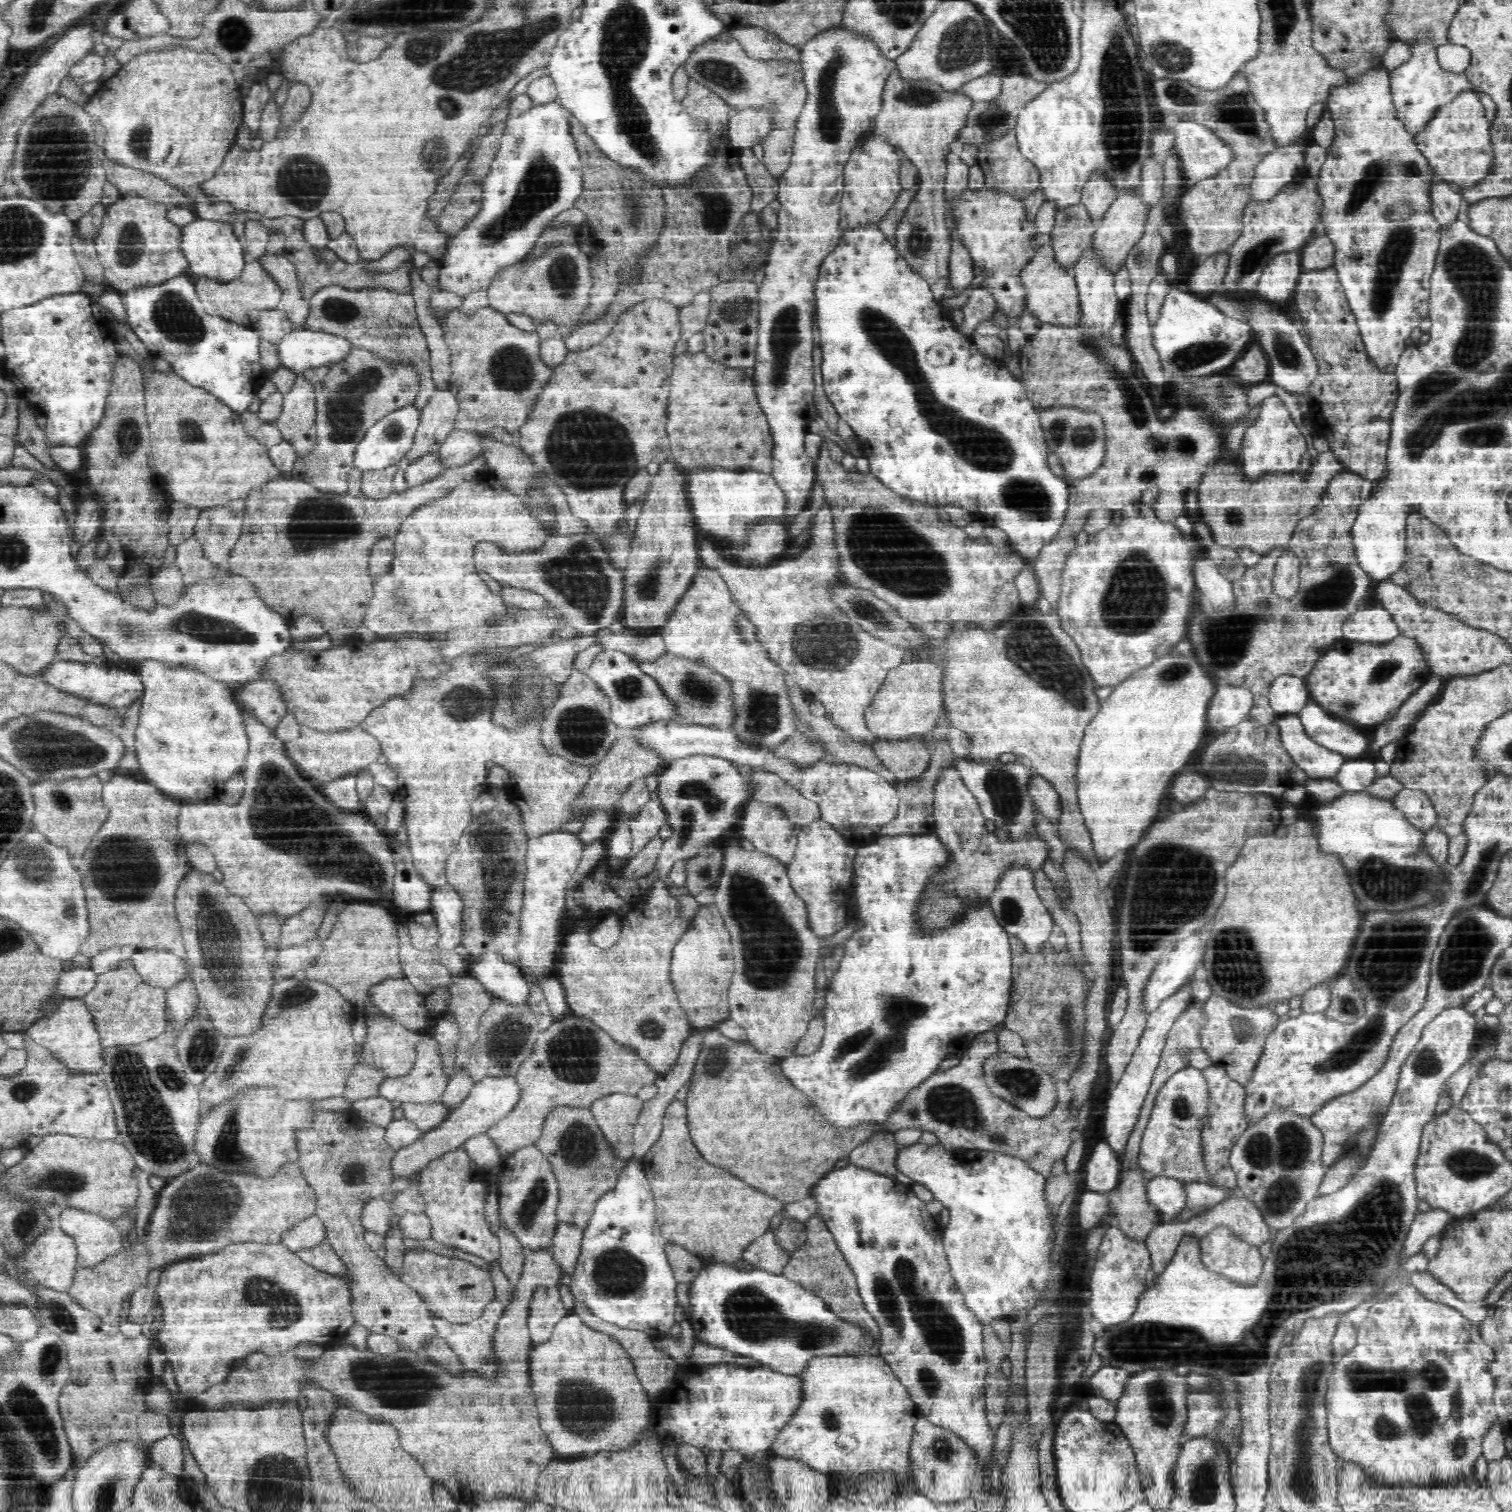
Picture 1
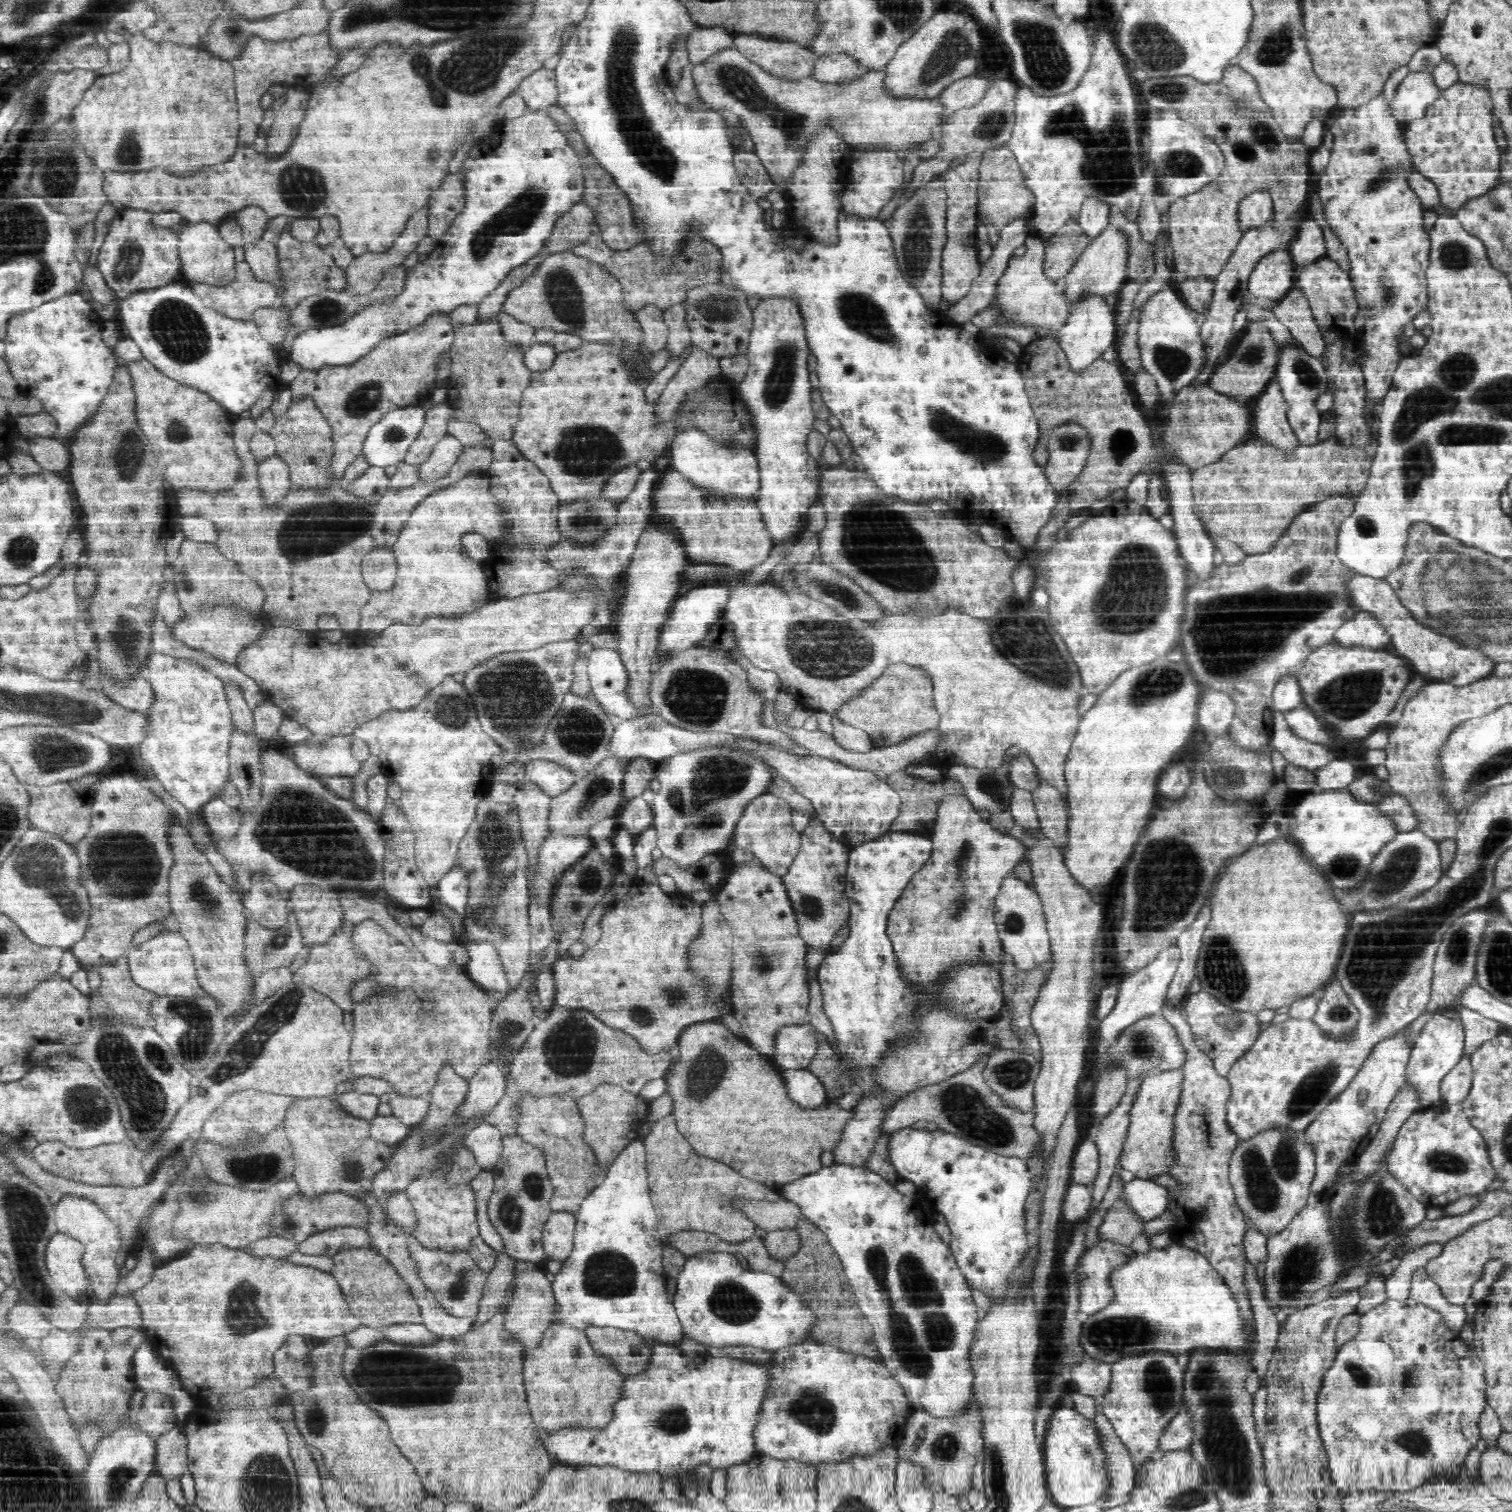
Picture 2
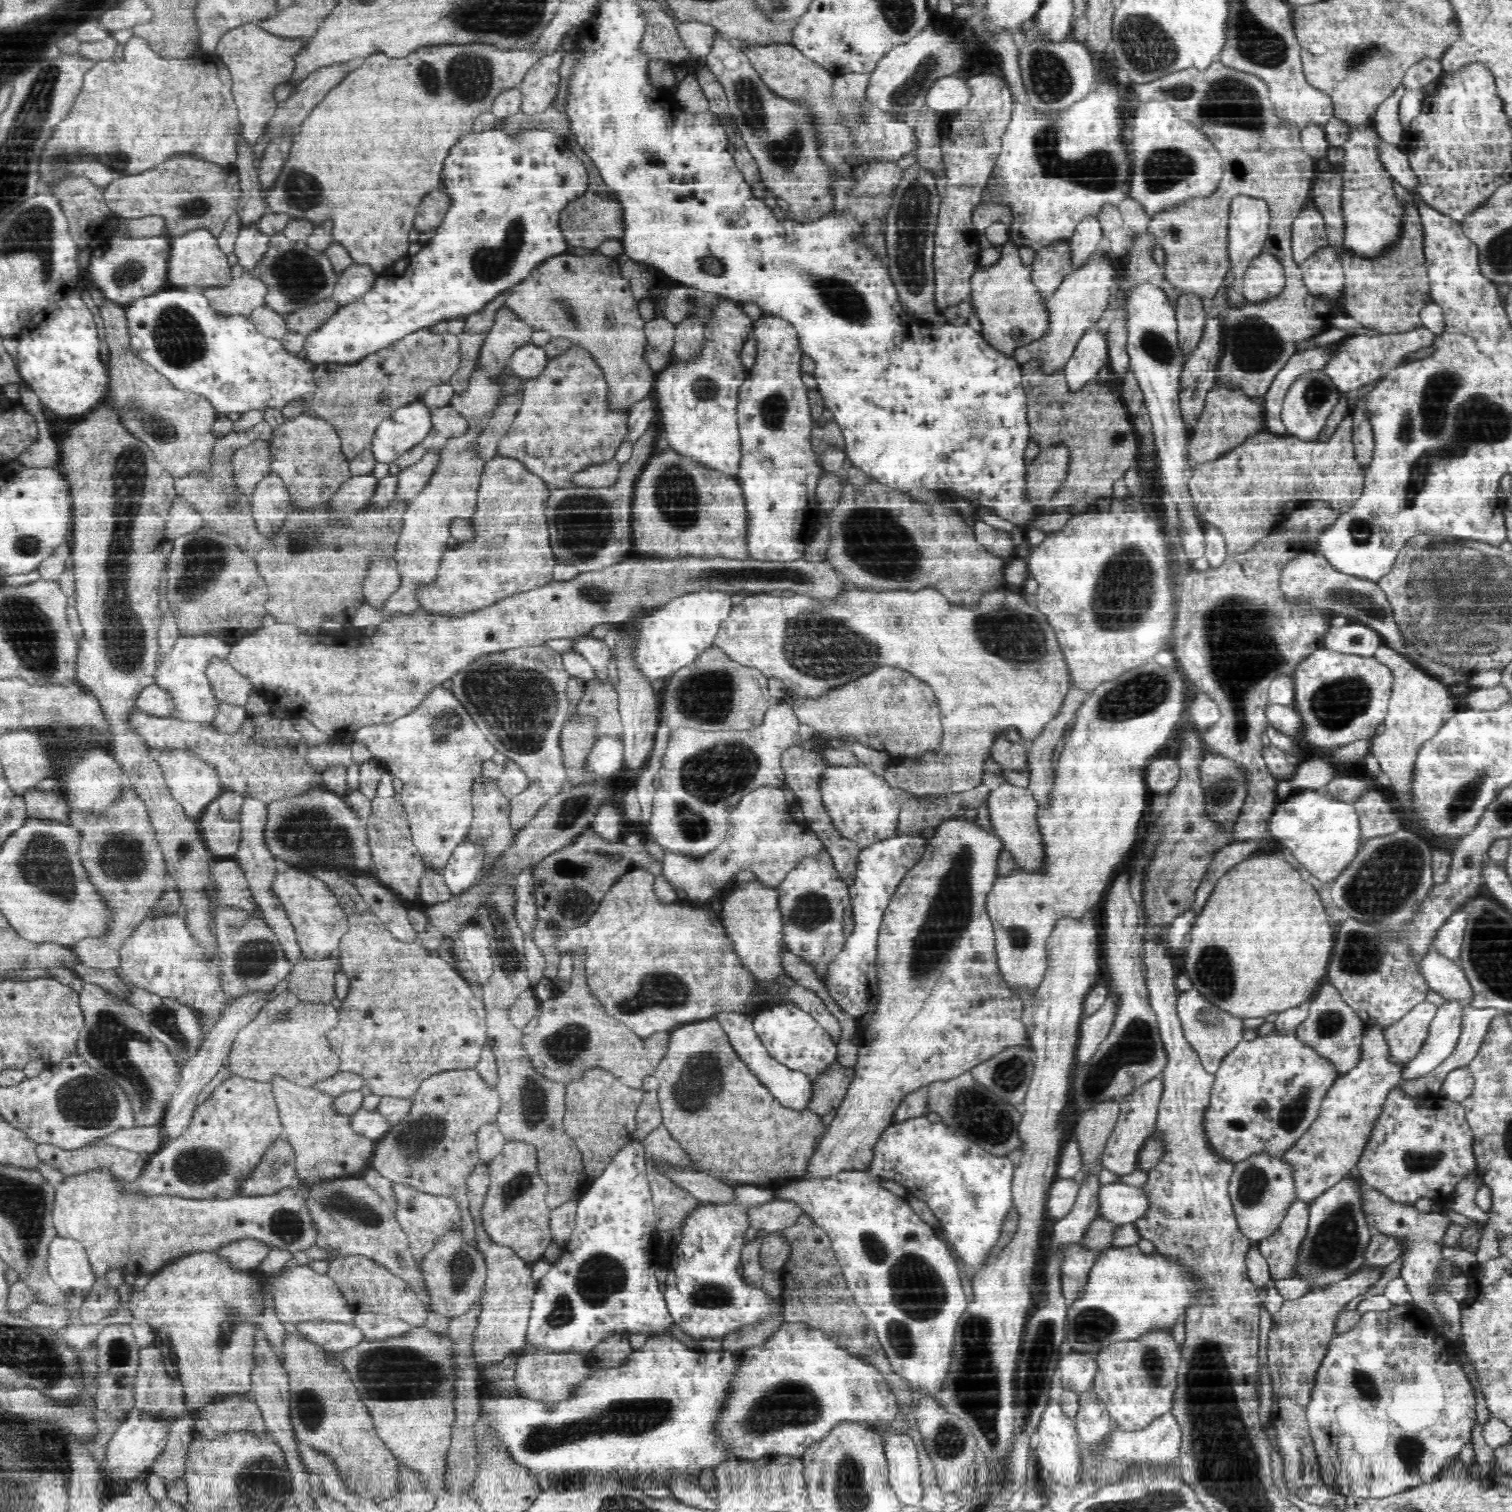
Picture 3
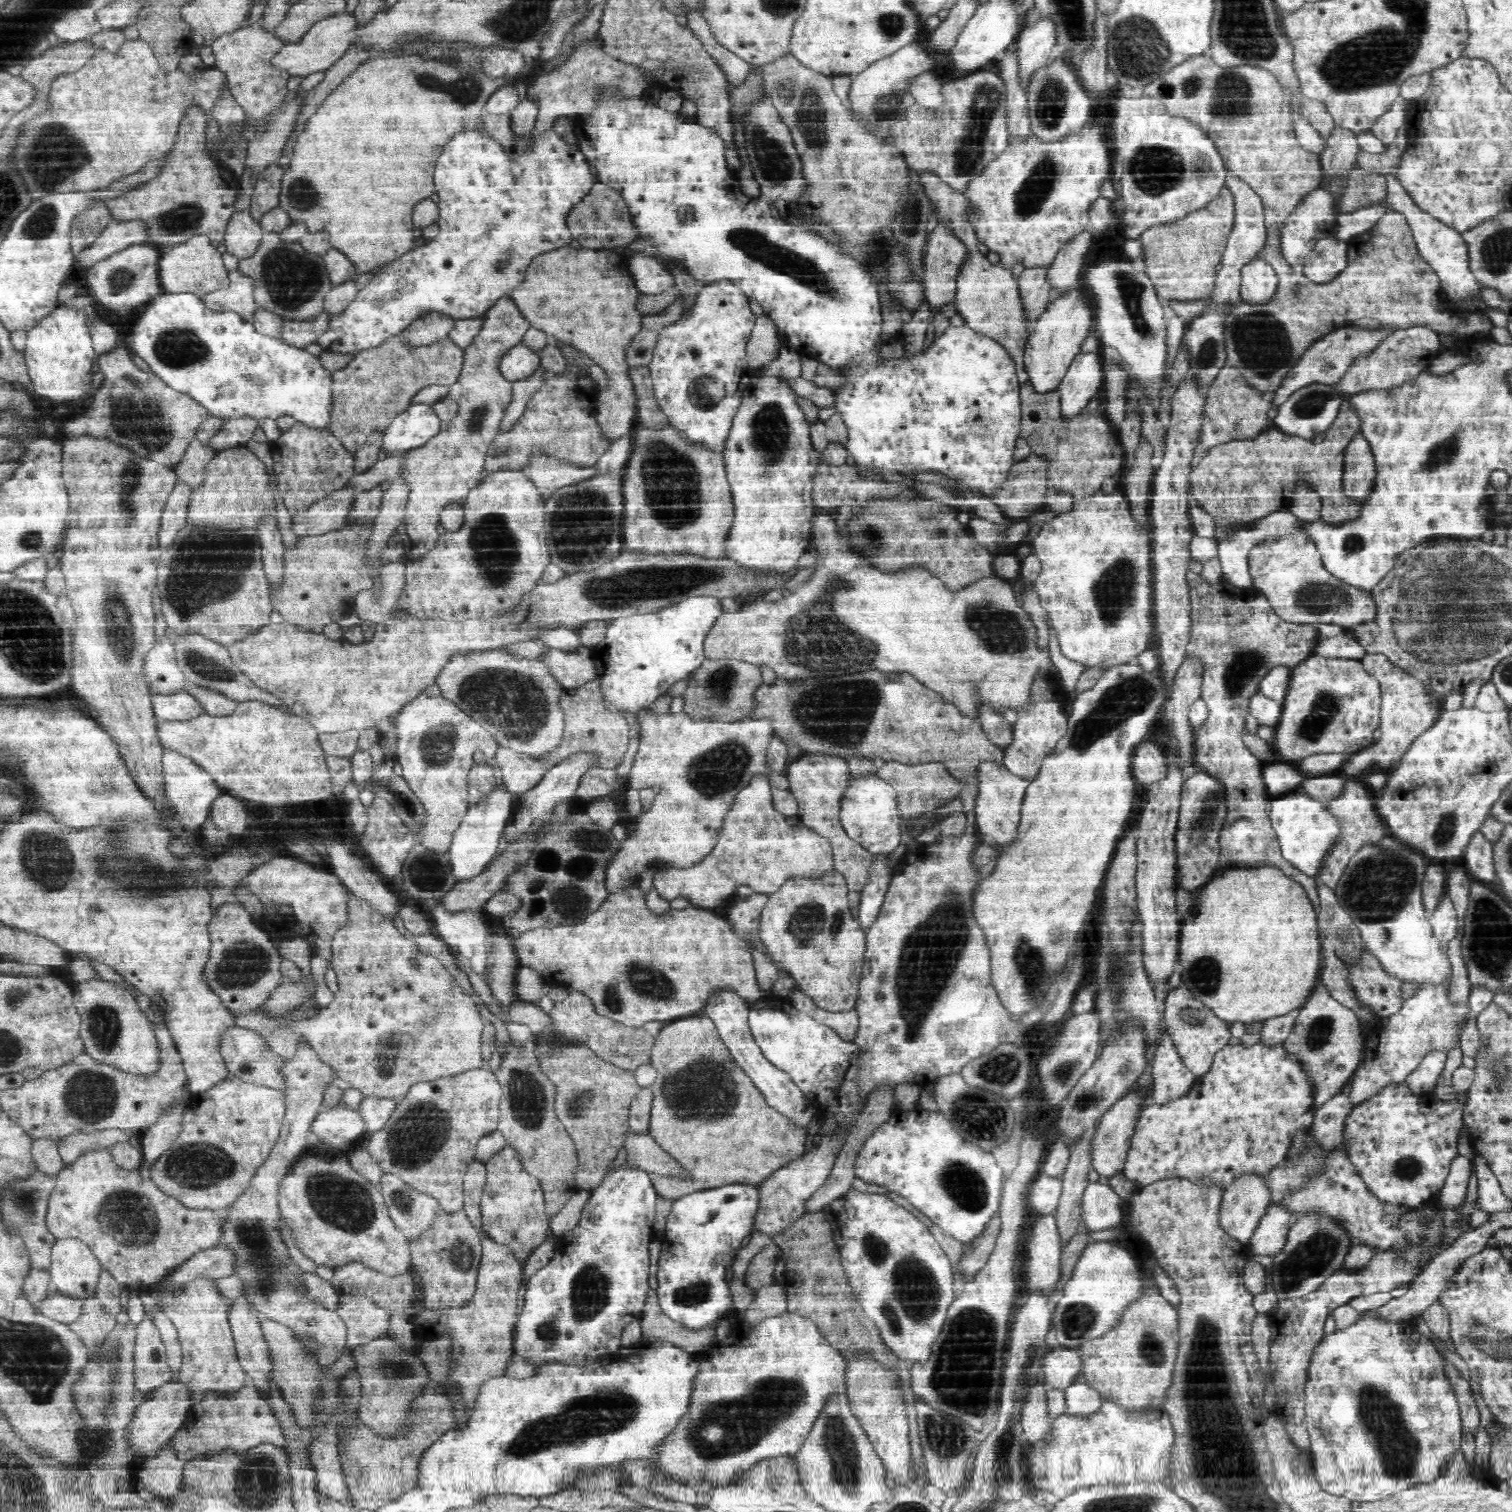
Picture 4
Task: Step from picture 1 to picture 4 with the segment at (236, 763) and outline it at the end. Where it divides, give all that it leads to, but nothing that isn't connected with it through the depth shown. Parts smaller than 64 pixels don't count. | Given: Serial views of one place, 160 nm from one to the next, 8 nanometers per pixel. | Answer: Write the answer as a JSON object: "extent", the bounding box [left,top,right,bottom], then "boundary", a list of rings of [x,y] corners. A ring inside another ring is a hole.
{"extent":[163,749,221,833],"boundary":[[[163,749],[163,773],[166,781],[166,794],[178,811],[177,818],[182,826],[191,833],[199,833],[206,818],[209,818],[212,803],[221,795],[221,788],[213,779],[213,775],[205,768],[198,766],[194,760],[183,757],[176,751]]]}

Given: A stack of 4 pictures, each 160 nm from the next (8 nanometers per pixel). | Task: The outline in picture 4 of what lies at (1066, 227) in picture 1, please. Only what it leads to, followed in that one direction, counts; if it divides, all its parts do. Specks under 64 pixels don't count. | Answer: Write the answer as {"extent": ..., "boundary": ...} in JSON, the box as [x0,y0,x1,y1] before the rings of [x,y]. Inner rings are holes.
{"extent":[1017,264,1055,321],"boundary":[[[1051,264],[1025,268],[1017,280],[1030,321],[1036,321],[1055,296],[1053,284],[1048,278],[1050,269]]]}

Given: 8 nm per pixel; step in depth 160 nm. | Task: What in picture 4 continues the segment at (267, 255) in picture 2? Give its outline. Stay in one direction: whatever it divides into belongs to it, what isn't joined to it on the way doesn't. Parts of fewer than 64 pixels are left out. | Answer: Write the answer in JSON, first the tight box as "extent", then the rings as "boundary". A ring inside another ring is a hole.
{"extent":[225,209,264,259],"boundary":[[[249,209],[235,211],[225,232],[227,252],[239,259],[250,258],[260,248],[264,230]]]}

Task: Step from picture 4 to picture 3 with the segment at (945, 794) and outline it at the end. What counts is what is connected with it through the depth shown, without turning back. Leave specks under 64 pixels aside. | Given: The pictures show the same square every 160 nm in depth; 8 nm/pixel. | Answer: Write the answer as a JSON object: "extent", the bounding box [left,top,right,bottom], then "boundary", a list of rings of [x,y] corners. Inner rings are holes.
{"extent":[714,586,1074,797],"boundary":[[[852,586],[852,590],[842,596],[840,600],[819,602],[808,596],[772,596],[770,593],[752,593],[742,600],[738,606],[734,605],[727,617],[719,624],[714,645],[719,646],[724,652],[727,652],[734,660],[743,666],[758,670],[766,678],[778,678],[784,683],[786,694],[789,697],[798,699],[817,699],[827,695],[830,691],[855,681],[864,675],[871,674],[873,671],[883,665],[891,665],[918,677],[922,682],[930,685],[936,699],[936,704],[941,712],[942,736],[938,748],[928,748],[922,755],[916,757],[904,757],[889,765],[885,770],[883,777],[894,789],[902,789],[917,797],[926,795],[942,795],[947,792],[959,792],[972,790],[984,782],[986,774],[986,765],[991,758],[992,747],[1002,738],[1005,738],[1007,730],[1016,728],[1021,736],[1021,743],[1026,747],[1031,747],[1038,742],[1042,731],[1061,713],[1062,705],[1069,690],[1074,686],[1071,678],[1070,667],[1066,663],[1066,657],[1062,652],[1059,640],[1054,629],[1047,621],[1046,616],[1040,612],[1036,605],[1033,605],[1027,598],[1022,598],[1023,594],[1013,594],[1004,589],[1000,592],[990,592],[982,599],[982,604],[968,609],[960,605],[951,604],[942,594],[931,590],[922,590],[922,592],[884,592],[884,594],[875,594],[867,592],[860,588]]]}

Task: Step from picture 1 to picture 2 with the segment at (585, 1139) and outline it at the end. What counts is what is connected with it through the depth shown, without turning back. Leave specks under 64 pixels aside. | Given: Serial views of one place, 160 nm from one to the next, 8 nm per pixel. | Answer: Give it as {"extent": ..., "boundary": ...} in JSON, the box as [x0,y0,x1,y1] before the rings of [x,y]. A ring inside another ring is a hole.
{"extent":[519,1095,610,1214],"boundary":[[[566,1095],[539,1099],[528,1097],[521,1104],[521,1109],[519,1135],[528,1144],[538,1148],[547,1160],[549,1177],[554,1187],[550,1203],[553,1212],[577,1214],[586,1197],[605,1181],[610,1168],[598,1164],[594,1147],[586,1142],[586,1123],[577,1101]]]}

